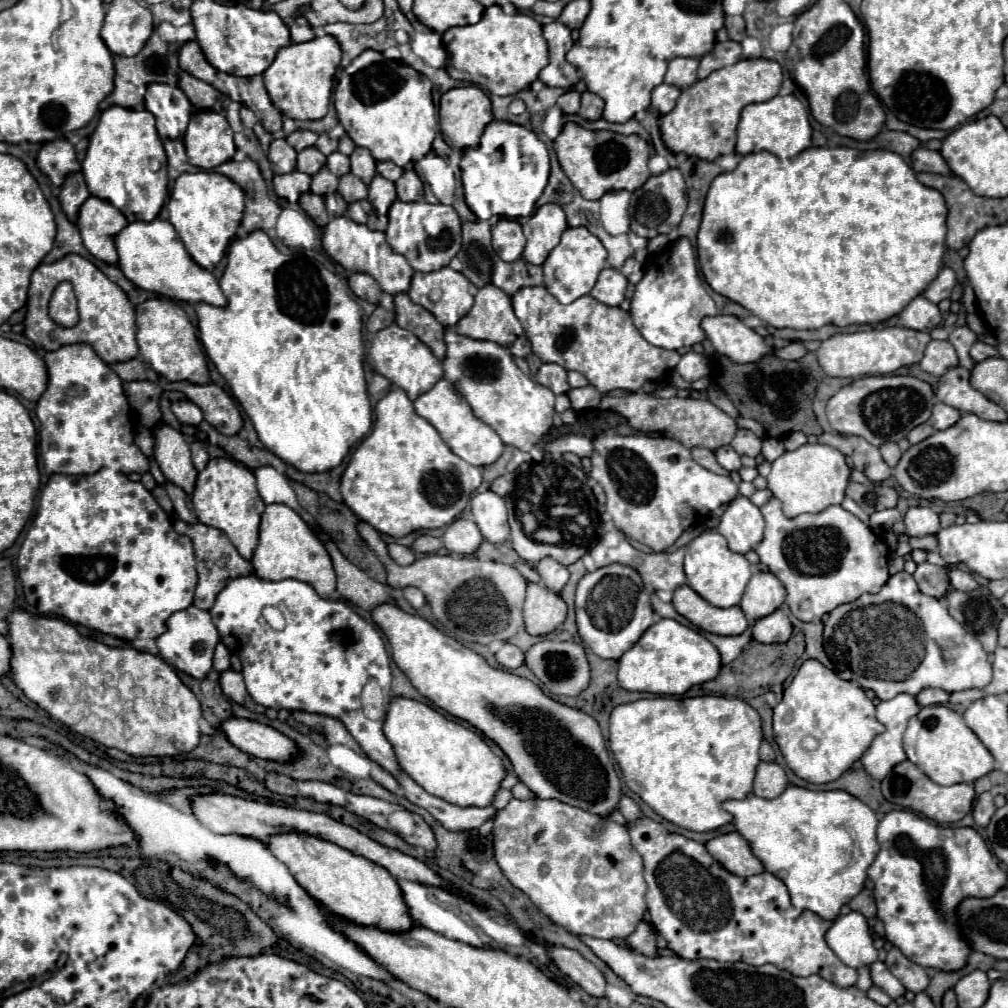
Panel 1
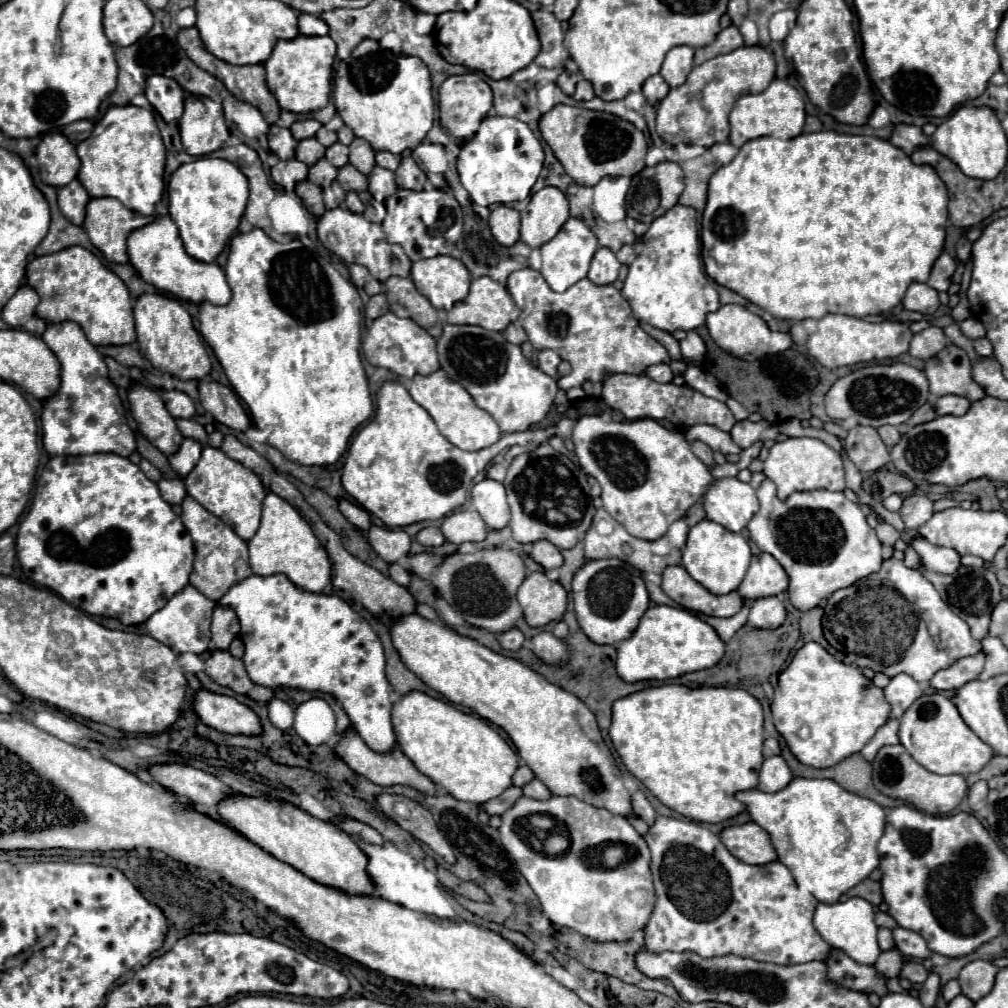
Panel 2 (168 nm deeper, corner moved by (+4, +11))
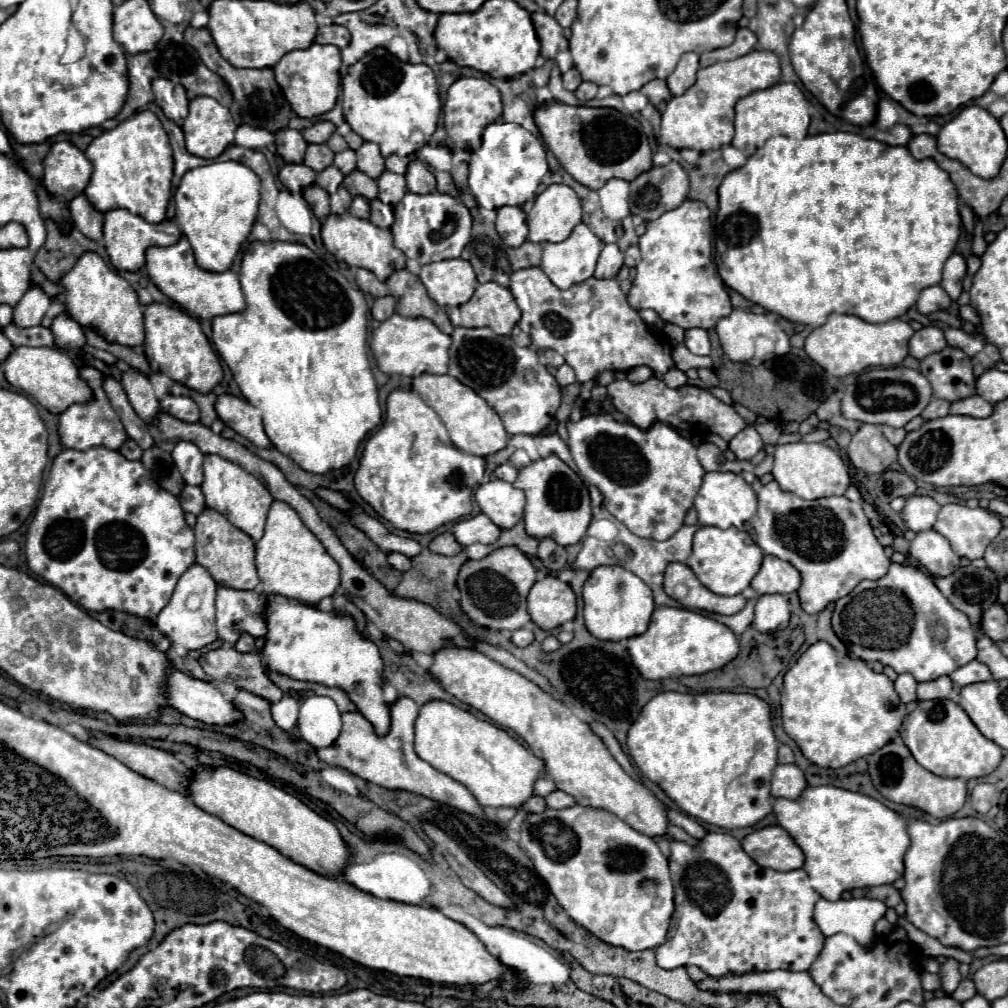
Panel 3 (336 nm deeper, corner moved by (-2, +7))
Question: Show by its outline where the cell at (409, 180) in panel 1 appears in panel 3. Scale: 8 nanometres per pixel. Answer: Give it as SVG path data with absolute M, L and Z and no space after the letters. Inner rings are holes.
M418 159L410 161L408 171L406 171L406 185L410 193L434 193L436 191L436 179L432 175L432 171L420 163Z

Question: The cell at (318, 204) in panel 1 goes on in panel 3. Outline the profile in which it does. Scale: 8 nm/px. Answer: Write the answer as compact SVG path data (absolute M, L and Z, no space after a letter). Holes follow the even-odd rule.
M310 185L304 189L304 199L308 201L308 205L312 207L314 215L318 219L324 219L330 215L330 201L328 201L328 193L318 187L318 185Z

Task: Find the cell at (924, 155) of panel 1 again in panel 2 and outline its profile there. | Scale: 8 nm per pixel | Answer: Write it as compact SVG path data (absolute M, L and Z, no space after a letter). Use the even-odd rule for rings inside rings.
M900 123L900 125L894 125L894 131L890 135L890 143L910 155L916 147L928 145L928 137L922 133L920 127Z

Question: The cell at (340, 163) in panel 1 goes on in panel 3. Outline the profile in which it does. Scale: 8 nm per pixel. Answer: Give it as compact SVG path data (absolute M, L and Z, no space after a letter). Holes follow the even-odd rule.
M346 149L346 151L336 153L336 157L334 157L334 165L336 165L344 175L348 175L350 171L356 169L356 153L354 153L352 149Z

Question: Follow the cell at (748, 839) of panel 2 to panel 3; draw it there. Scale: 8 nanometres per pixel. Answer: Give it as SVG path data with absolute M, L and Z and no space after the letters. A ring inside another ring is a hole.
M770 825L742 839L742 849L760 865L776 871L794 871L804 865L804 855L792 837L780 827ZM756 851L762 855L756 857Z

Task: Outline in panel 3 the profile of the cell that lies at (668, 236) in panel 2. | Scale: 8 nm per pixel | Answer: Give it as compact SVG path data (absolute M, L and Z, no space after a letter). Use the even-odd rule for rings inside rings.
M686 199L680 207L664 213L654 221L648 221L646 233L640 237L640 243L638 243L642 261L636 267L636 279L632 281L632 289L628 291L628 303L634 309L638 311L652 309L660 315L662 321L674 323L682 329L694 329L694 327L712 329L718 323L718 319L732 313L726 285L722 283L716 271L716 263L712 261L712 243L710 243L712 229L708 219L710 219L710 211L704 203Z

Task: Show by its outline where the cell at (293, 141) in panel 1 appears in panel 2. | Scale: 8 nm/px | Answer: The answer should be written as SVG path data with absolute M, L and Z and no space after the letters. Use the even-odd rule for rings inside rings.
M306 119L306 121L298 121L290 127L292 135L296 141L302 141L302 139L308 139L308 137L314 137L316 131L322 127L322 123L318 123L316 119Z

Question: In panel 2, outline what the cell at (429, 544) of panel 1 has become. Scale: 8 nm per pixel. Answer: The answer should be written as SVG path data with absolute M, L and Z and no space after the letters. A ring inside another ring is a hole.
M426 527L426 529L422 529L416 539L418 539L418 543L424 545L424 547L440 547L440 545L446 541L444 535L442 535L442 531L436 529L436 527Z

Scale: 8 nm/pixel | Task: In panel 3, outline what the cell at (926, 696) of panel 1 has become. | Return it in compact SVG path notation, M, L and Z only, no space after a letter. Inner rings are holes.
M972 661L972 663L966 663L964 667L958 667L952 675L948 675L954 683L956 689L964 687L964 685L970 685L970 683L980 683L980 681L990 681L992 679L992 673L990 669L980 663L980 661Z

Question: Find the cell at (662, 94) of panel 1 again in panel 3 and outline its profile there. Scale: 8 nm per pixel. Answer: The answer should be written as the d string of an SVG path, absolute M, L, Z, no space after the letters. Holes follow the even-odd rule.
M654 79L654 81L646 83L640 91L648 97L648 101L650 101L652 105L658 105L660 101L668 101L668 99L672 97L670 91L668 91L666 81L660 81L660 79Z

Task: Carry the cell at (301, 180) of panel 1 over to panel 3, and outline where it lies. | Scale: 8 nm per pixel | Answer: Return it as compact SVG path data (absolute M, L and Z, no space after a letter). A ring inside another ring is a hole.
M284 165L278 173L280 183L292 191L292 193L300 193L304 187L312 185L316 179L316 171L312 171L306 165Z

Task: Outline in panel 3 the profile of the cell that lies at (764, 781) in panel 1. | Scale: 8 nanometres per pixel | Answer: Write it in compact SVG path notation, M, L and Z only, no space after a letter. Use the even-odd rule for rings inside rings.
M778 765L772 773L772 797L796 799L808 785L804 773L796 765Z

